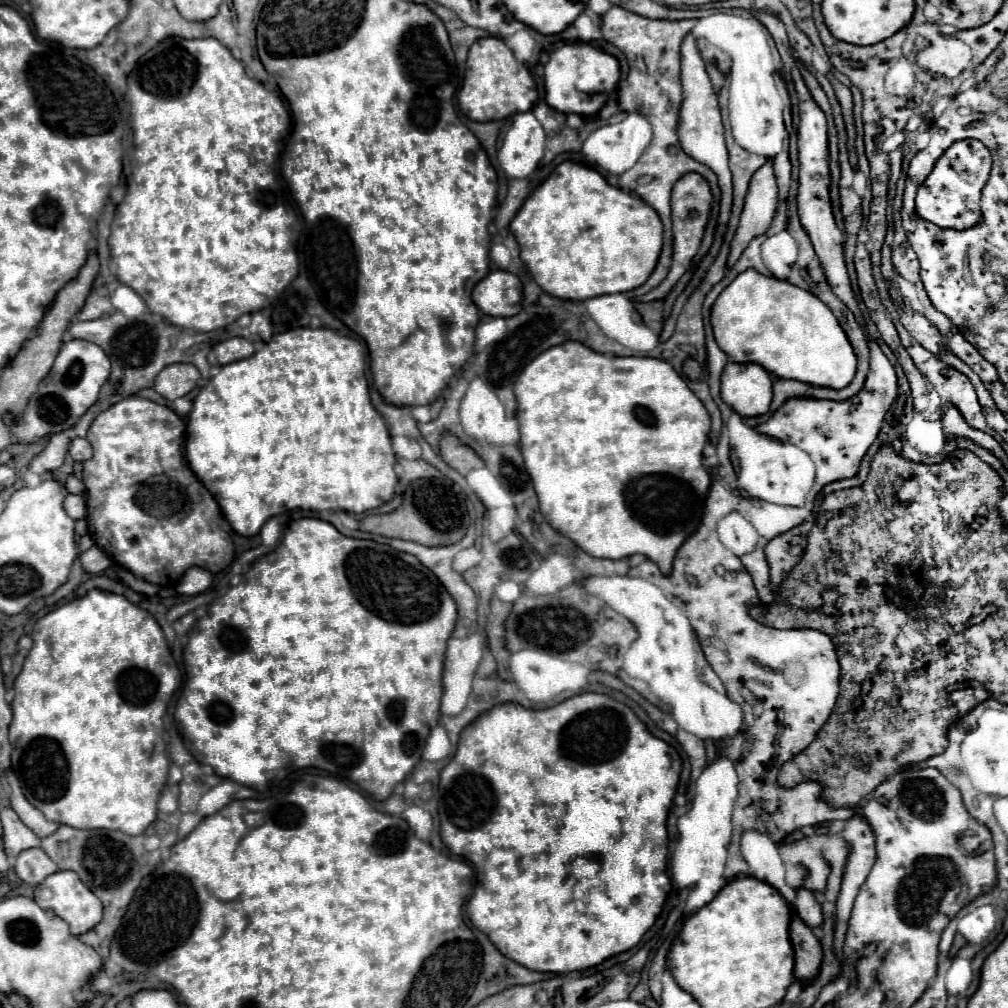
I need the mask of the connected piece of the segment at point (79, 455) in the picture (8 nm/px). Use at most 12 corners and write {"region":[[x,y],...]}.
{"region":[[74,438],[68,454],[72,460],[84,462],[92,456],[86,438]]}

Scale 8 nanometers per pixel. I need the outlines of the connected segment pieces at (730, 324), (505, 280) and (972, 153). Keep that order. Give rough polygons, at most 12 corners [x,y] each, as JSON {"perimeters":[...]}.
{"perimeters":[[[756,270],[710,314],[738,364],[846,388],[856,354],[812,292]],[[494,270],[472,300],[488,316],[522,310],[520,278]],[[980,140],[954,142],[918,188],[916,212],[942,228],[982,220],[992,168]]]}

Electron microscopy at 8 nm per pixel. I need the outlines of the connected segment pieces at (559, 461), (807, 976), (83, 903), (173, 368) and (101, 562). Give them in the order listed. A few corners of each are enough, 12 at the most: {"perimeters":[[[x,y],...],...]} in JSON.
{"perimeters":[[[566,342],[518,376],[540,512],[664,576],[712,484],[660,358]],[[796,914],[790,920],[794,976],[818,976],[822,948],[812,928]],[[54,872],[34,900],[74,936],[102,920],[102,902],[76,872]],[[170,364],[154,390],[168,400],[188,394],[200,372],[194,364]],[[98,546],[82,552],[80,562],[88,574],[102,574],[110,560]]]}

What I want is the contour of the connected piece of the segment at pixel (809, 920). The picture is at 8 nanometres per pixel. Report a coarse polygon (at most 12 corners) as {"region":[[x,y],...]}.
{"region":[[798,888],[794,908],[810,926],[822,924],[812,890]]}

